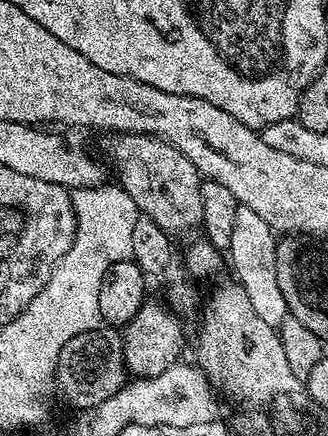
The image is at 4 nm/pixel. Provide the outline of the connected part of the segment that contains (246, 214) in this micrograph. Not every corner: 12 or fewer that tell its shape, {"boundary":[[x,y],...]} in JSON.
{"boundary":[[241,205],[230,248],[235,281],[266,324],[289,313],[277,231]]}

